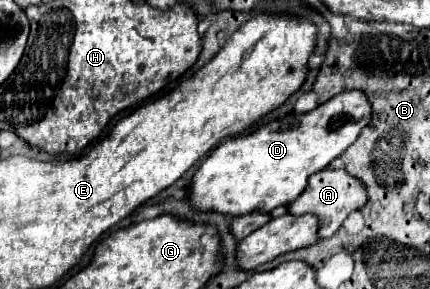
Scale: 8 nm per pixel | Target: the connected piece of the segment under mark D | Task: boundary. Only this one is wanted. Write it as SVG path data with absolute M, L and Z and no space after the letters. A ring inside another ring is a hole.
M346 90L330 98L328 102L316 106L306 114L288 114L284 118L272 120L258 126L248 134L238 134L224 140L218 148L200 164L190 180L190 192L186 194L190 206L200 212L218 212L226 216L244 216L250 212L270 212L276 206L286 206L294 202L312 174L324 170L334 158L338 158L360 134L360 130L370 122L370 102L360 90Z

